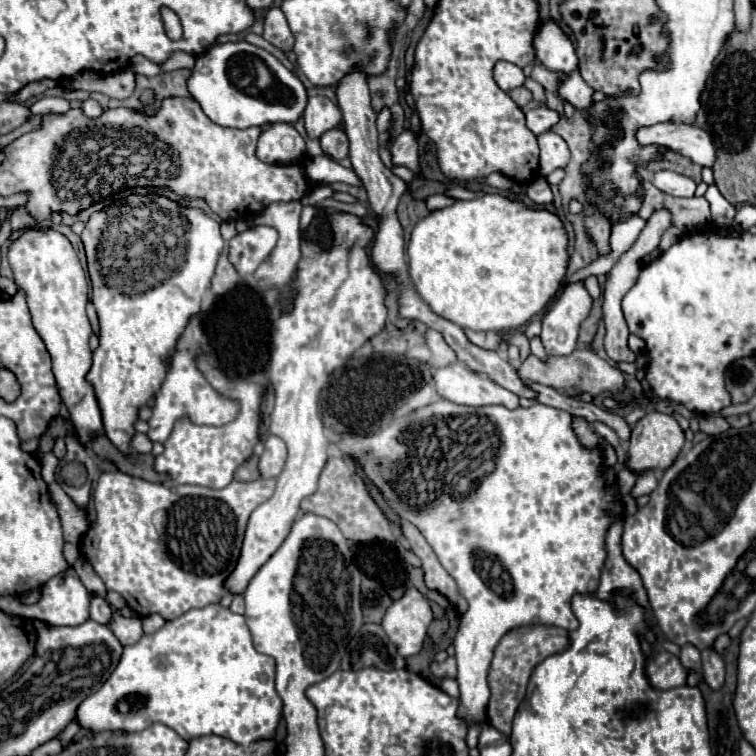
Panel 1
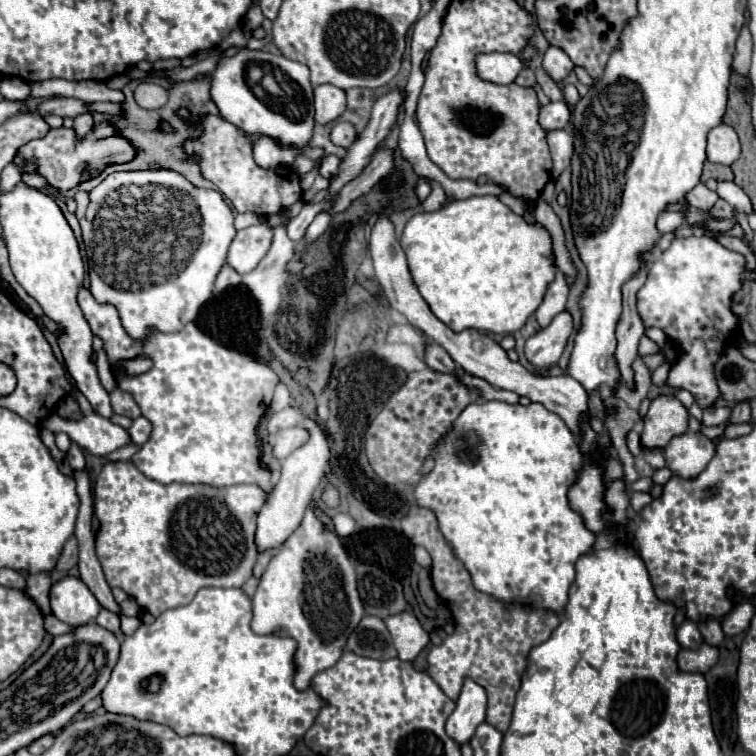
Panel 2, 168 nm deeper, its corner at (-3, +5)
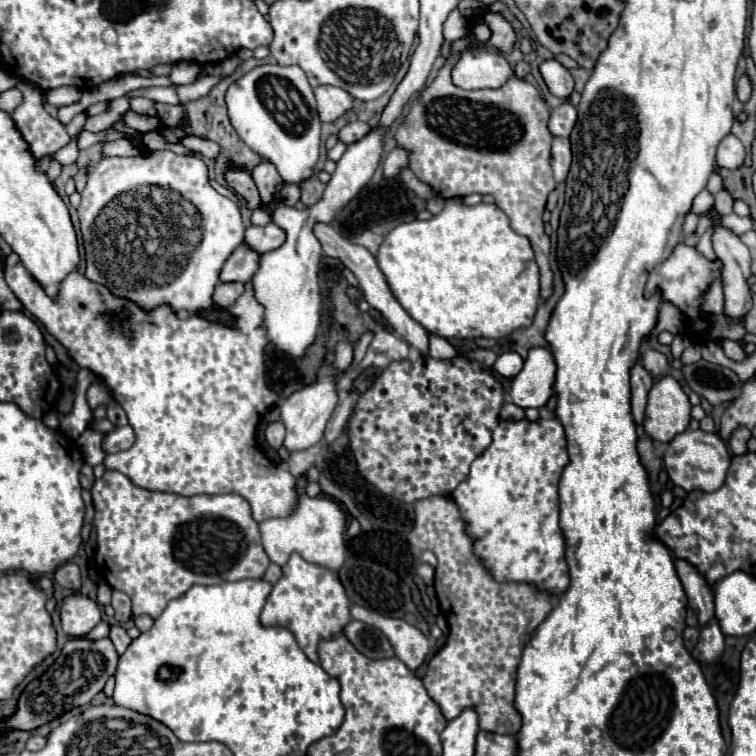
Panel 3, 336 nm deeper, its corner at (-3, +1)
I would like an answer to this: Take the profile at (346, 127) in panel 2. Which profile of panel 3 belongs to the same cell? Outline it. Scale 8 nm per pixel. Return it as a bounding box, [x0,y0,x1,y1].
[337,120,371,144]

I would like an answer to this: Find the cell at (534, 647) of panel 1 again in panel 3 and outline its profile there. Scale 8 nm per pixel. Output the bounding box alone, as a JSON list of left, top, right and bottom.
[409,496,553,734]

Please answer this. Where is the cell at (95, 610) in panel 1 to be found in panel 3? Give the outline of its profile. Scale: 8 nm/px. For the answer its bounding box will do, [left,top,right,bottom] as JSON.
[109,624,131,654]

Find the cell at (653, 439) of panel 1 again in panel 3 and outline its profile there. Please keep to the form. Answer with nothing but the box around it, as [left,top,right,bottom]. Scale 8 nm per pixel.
[643,376,691,442]

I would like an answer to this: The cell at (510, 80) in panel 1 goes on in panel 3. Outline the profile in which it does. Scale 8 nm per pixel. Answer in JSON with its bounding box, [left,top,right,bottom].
[453,48,513,90]

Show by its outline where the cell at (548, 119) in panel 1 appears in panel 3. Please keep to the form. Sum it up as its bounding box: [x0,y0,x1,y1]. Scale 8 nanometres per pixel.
[549,102,577,136]

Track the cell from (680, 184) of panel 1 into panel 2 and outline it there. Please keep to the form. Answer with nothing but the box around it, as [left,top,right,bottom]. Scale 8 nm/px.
[687,182,719,218]

